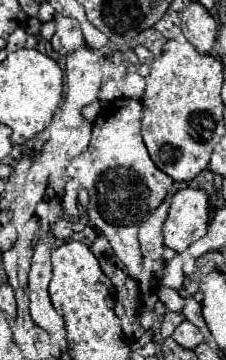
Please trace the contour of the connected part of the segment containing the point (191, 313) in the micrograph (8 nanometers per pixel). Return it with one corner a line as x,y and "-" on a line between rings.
192,296
186,298
184,308
182,308
182,314
184,314
184,318
188,318
190,322
194,322
200,328
200,332
204,334
204,338
210,336
210,330
208,330
206,322
204,322
204,316
202,316
202,306

